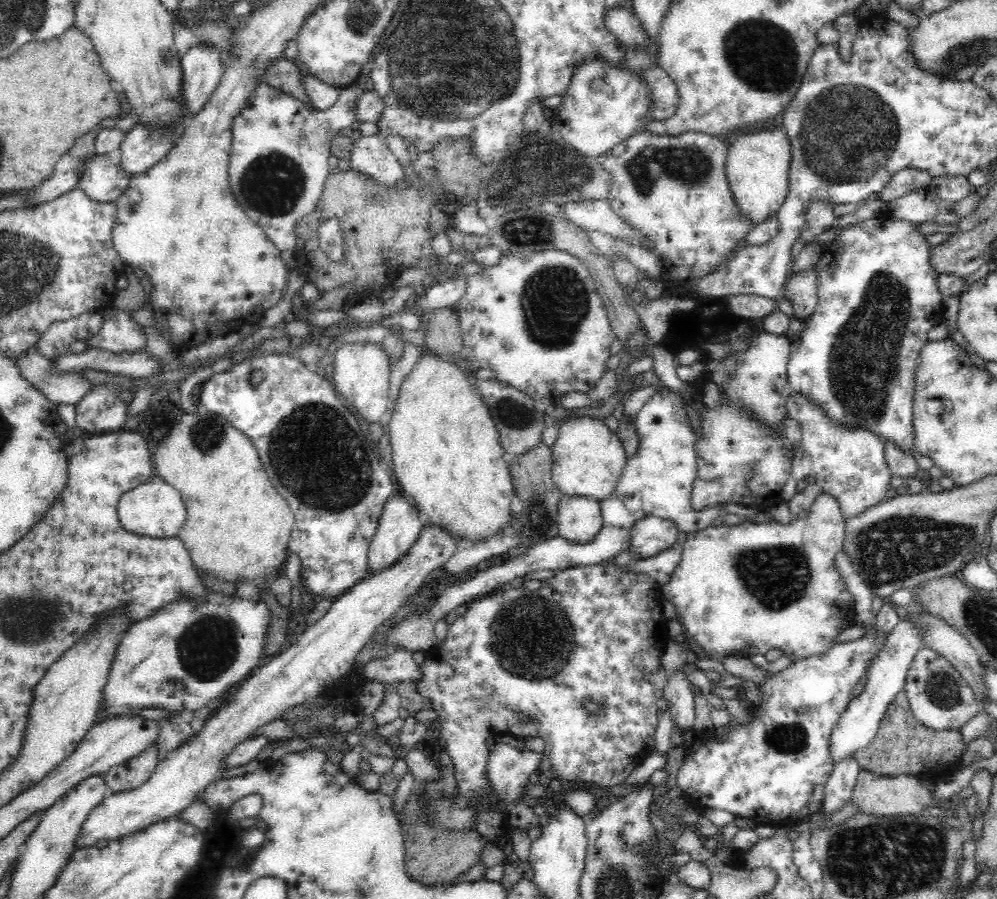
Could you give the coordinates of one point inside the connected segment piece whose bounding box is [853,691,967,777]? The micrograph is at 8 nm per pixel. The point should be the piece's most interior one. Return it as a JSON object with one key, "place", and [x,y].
{"place":[901,746]}

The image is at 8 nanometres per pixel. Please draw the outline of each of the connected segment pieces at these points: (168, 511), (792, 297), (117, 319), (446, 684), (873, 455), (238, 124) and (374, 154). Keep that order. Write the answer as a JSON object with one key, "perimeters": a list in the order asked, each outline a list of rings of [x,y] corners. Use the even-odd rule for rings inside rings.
{"perimeters":[[[[154,476],[144,484],[124,492],[118,500],[116,512],[124,530],[150,539],[176,537],[186,517],[186,507],[178,490],[159,476]]],[[[813,268],[789,276],[781,289],[781,296],[794,306],[793,319],[809,318],[817,306],[816,274]]],[[[110,306],[104,310],[101,329],[87,338],[87,344],[106,352],[136,352],[148,346],[148,338],[129,313]]],[[[606,561],[600,564],[592,564],[589,567],[568,567],[559,572],[555,572],[553,579],[551,579],[547,583],[544,583],[544,586],[540,587],[538,590],[526,590],[525,588],[510,589],[508,591],[496,590],[492,594],[488,595],[488,598],[482,598],[482,600],[478,599],[476,600],[476,602],[470,602],[470,606],[467,606],[468,610],[466,610],[466,612],[462,616],[456,618],[456,620],[452,624],[449,624],[449,627],[447,628],[446,638],[442,640],[442,644],[440,644],[440,646],[438,646],[437,648],[436,646],[434,646],[433,649],[427,650],[426,660],[424,660],[424,663],[419,666],[420,673],[422,673],[422,678],[420,678],[420,682],[418,682],[418,686],[416,687],[417,692],[420,693],[425,699],[429,700],[429,702],[431,702],[431,704],[433,705],[433,710],[438,713],[439,721],[442,726],[440,734],[442,734],[442,738],[444,738],[444,742],[446,744],[445,750],[450,755],[450,758],[452,758],[454,774],[456,778],[456,783],[458,784],[459,794],[464,796],[464,798],[468,799],[468,807],[472,807],[472,810],[474,810],[474,815],[476,815],[476,830],[485,838],[487,842],[490,841],[492,843],[496,843],[497,837],[501,834],[503,824],[502,813],[499,811],[498,805],[496,805],[494,801],[490,801],[490,795],[493,794],[493,790],[491,782],[488,781],[487,778],[487,760],[489,748],[486,746],[486,738],[488,738],[490,734],[493,734],[496,737],[499,737],[503,734],[508,734],[515,737],[516,739],[525,739],[527,736],[530,736],[530,738],[542,738],[542,740],[544,740],[543,755],[546,761],[545,767],[551,775],[558,776],[559,778],[563,778],[564,780],[568,781],[594,782],[594,784],[601,786],[602,789],[605,789],[606,791],[612,786],[620,785],[622,782],[626,781],[626,778],[629,776],[629,774],[634,770],[634,768],[636,768],[636,766],[638,766],[638,762],[641,762],[644,756],[650,754],[650,751],[655,748],[654,730],[657,730],[657,725],[659,722],[659,709],[656,705],[656,701],[658,700],[658,698],[656,698],[656,694],[654,694],[655,687],[650,684],[650,682],[646,680],[644,676],[645,674],[655,674],[658,671],[662,670],[661,657],[663,656],[665,645],[669,640],[669,637],[664,627],[667,620],[663,617],[662,600],[663,598],[661,594],[661,587],[652,577],[644,573],[624,571],[621,566],[610,563],[610,561]],[[590,696],[596,698],[598,700],[598,703],[602,703],[602,705],[605,706],[602,711],[597,711],[596,719],[594,719],[594,717],[590,717],[590,715],[588,715],[588,711],[586,711],[585,702],[590,700]]],[[[802,395],[791,396],[785,401],[784,408],[801,430],[800,446],[791,462],[791,475],[782,488],[784,501],[789,501],[796,494],[796,484],[808,476],[814,476],[822,493],[830,493],[838,500],[845,521],[888,499],[886,492],[892,488],[892,471],[884,461],[886,442],[882,438],[864,429],[836,426],[825,418],[824,411]]],[[[262,82],[248,104],[234,118],[228,177],[232,195],[242,211],[256,224],[278,251],[291,251],[297,244],[295,232],[299,220],[316,210],[325,182],[332,169],[331,148],[334,136],[355,121],[355,102],[364,91],[355,83],[339,88],[338,100],[326,110],[310,111],[308,105],[292,95]]],[[[379,135],[363,136],[354,141],[349,158],[351,161],[339,159],[335,167],[342,171],[364,172],[384,185],[396,186],[396,182],[402,182],[398,159]]]]}

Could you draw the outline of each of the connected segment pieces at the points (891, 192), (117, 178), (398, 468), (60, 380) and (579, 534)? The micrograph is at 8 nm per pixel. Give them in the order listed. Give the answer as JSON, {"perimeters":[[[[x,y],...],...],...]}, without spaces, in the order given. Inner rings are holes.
{"perimeters":[[[[914,169],[899,170],[880,192],[878,200],[888,203],[905,196],[907,193],[915,192],[917,189],[929,187],[932,187],[932,183],[928,172]]],[[[94,154],[82,162],[78,188],[98,204],[115,202],[127,191],[131,174],[114,164],[107,154]]],[[[422,352],[416,360],[411,372],[405,377],[401,384],[398,398],[392,405],[388,419],[389,445],[392,450],[391,461],[393,462],[392,472],[395,477],[397,490],[406,499],[414,500],[416,508],[423,519],[430,523],[431,526],[437,526],[439,530],[451,536],[462,536],[470,538],[474,542],[484,542],[491,536],[503,534],[503,528],[511,521],[512,508],[517,505],[515,488],[512,484],[512,476],[509,466],[504,461],[504,450],[499,441],[498,429],[492,420],[490,411],[481,398],[480,393],[472,391],[473,384],[468,381],[467,373],[459,362],[453,359],[446,359],[442,356],[434,357]]],[[[35,347],[28,348],[12,361],[20,369],[22,378],[58,405],[78,404],[93,386],[80,373],[60,372],[53,368],[52,359],[42,356]]],[[[563,495],[559,502],[559,535],[570,543],[590,543],[599,534],[603,518],[599,502],[590,497]]]]}

